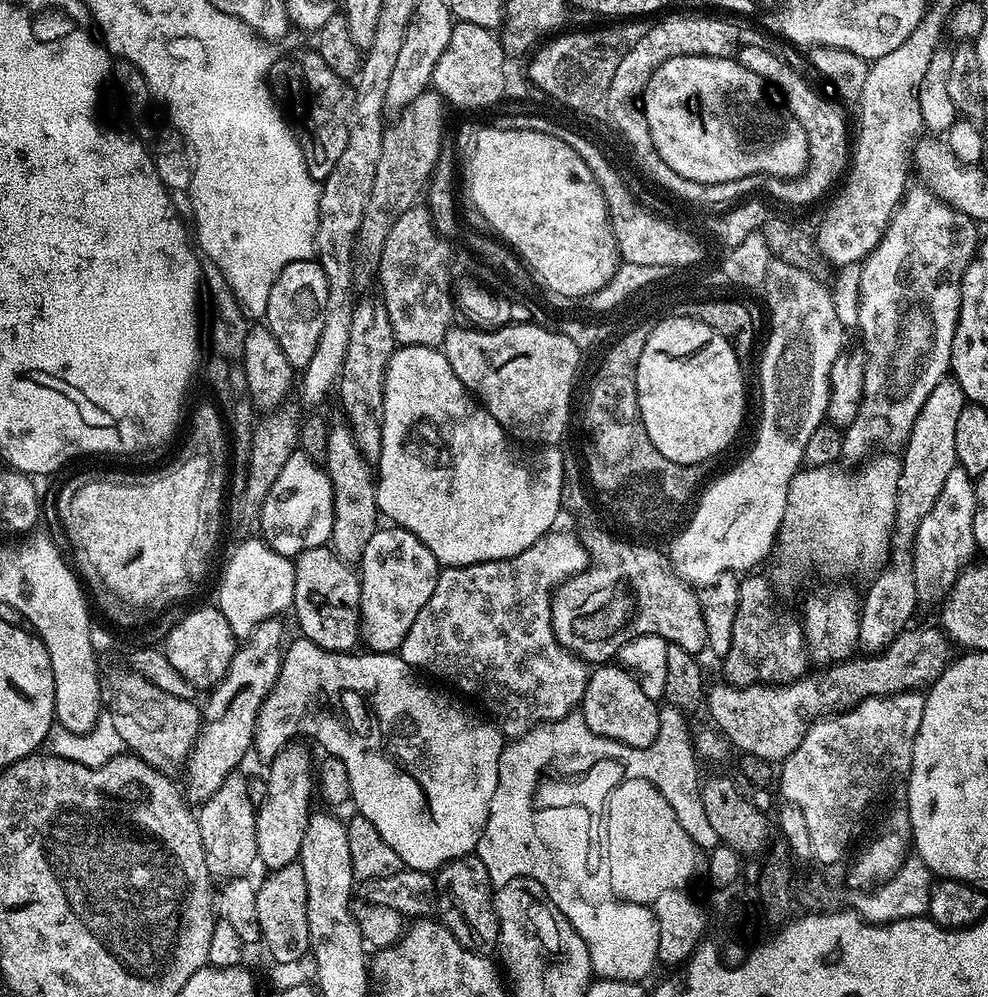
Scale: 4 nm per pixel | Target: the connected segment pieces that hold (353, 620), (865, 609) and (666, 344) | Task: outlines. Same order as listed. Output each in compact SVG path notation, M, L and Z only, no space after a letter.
M331 547L306 550L295 557L296 577L291 611L296 612L299 635L328 652L351 653L362 640L360 577L357 569L337 556Z
M944 379L931 390L918 418L915 419L911 434L908 435L900 458L895 522L889 540L885 561L887 564L873 580L867 592L865 590L860 606L859 647L865 653L881 652L913 623L912 615L915 614L916 602L920 599L913 568L915 538L920 522L930 513L946 477L957 466L955 427L965 403L965 394L955 379Z
M668 314L656 321L646 346L642 346L642 358L638 358L636 397L646 434L650 434L650 442L662 458L679 464L702 464L731 446L744 424L744 372L740 368L742 361L736 356L733 341L706 326L706 322L683 314Z

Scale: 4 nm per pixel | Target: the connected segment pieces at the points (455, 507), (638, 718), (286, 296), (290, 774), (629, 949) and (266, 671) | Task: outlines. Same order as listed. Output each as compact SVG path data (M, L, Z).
M409 344L397 347L384 383L376 504L381 517L389 516L395 527L415 534L444 568L509 560L553 531L552 523L562 512L564 453L556 446L536 446L531 450L515 446L520 447L454 374L440 348Z
M608 662L591 669L578 711L594 734L631 748L648 748L654 738L658 738L660 708L657 701L649 698L645 685L633 673L615 663Z
M315 259L290 262L290 266L278 274L274 290L270 290L270 302L266 306L264 320L274 338L278 338L278 346L282 346L282 354L286 354L286 362L290 362L293 370L310 366L310 358L314 358L314 350L318 350L322 322L326 318L327 293L328 279Z
M292 751L279 752L267 765L268 793L255 809L258 860L268 870L290 866L299 861L302 838L314 808L314 766L311 766L304 753Z
M623 902L613 908L612 915L606 920L603 928L585 928L581 931L581 936L586 942L586 950L590 954L592 971L597 977L605 980L635 980L643 981L643 976L648 976L652 972L652 967L657 967L658 961L658 922L655 911L648 910L646 914L629 914L631 907Z
M273 618L258 625L257 628L252 631L251 636L247 637L247 639L245 639L243 643L241 643L239 647L237 647L234 658L230 662L230 666L226 670L226 674L224 675L223 680L221 680L215 688L211 689L209 696L212 697L209 698L208 705L203 705L202 708L203 723L201 723L200 725L200 733L198 733L198 735L196 736L196 742L192 745L186 757L186 765L188 764L188 794L186 790L186 796L189 801L197 800L197 802L203 802L214 795L218 788L222 786L224 782L226 782L227 776L235 773L237 769L240 768L238 766L240 763L243 762L244 755L246 755L247 752L250 752L250 749L253 747L256 738L256 719L260 714L260 707L264 705L264 700L267 699L272 688L276 684L276 679L278 678L278 674L280 673L280 667L282 666L282 662L284 661L284 653L286 651L286 639L284 640L284 624L282 621L283 619Z

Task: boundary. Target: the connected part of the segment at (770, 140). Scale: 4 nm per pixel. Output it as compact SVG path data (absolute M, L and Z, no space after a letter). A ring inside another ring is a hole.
M679 56L678 58L670 58L654 72L650 82L644 88L642 97L642 107L646 114L646 122L650 126L650 138L654 142L656 153L662 158L662 162L666 162L666 166L670 166L670 170L674 170L674 174L682 174L682 178L693 180L699 184L731 184L747 176L781 178L800 176L804 169L809 167L808 135L804 132L804 128L797 122L794 115L785 114L786 116L783 116L768 101L766 89L768 88L766 87L765 80L754 73L753 70L747 69L746 66L740 64L739 59L736 58L731 60L710 58L709 56Z

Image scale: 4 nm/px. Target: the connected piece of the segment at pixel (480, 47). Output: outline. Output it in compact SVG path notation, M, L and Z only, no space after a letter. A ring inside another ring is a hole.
M457 23L452 30L450 57L452 56L452 72L436 70L432 76L431 87L444 97L449 105L456 108L488 108L500 99L505 99L506 82L504 86L504 47L500 45L500 37L493 29L474 26L473 24Z

